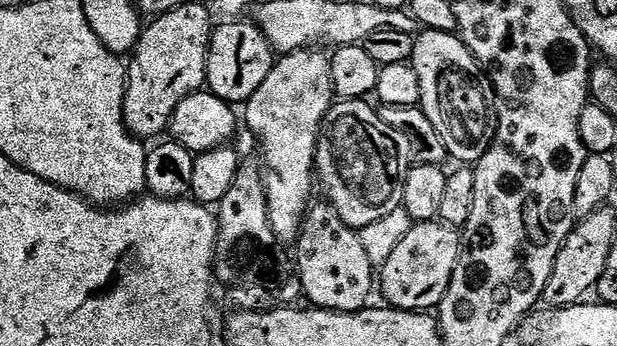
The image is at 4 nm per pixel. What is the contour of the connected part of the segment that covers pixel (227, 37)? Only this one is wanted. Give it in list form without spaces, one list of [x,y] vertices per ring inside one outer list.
[[[252,21],[225,22],[222,26],[220,23],[213,31],[207,52],[205,81],[208,93],[230,104],[244,104],[259,92],[259,84],[267,80],[274,61],[275,52],[267,36]]]

